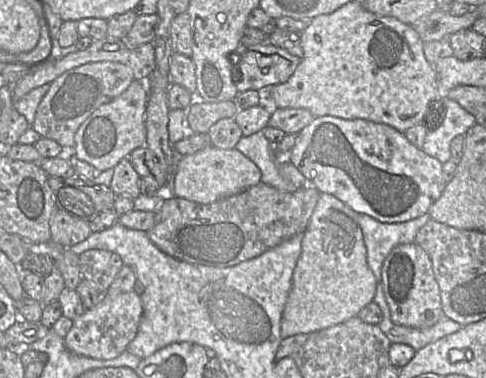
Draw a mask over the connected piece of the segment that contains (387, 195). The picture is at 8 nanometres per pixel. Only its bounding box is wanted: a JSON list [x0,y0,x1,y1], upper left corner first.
[285,117,445,223]

